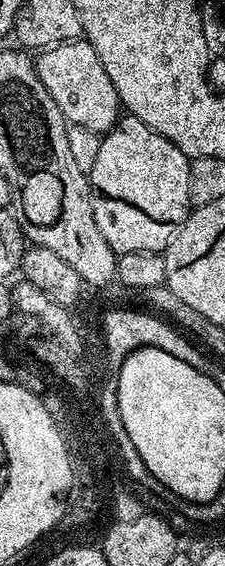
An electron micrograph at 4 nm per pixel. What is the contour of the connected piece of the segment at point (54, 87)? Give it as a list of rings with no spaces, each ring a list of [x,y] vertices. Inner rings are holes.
[[[73,40],[41,50],[35,64],[38,80],[42,80],[50,100],[58,104],[65,122],[90,128],[90,132],[101,136],[116,127],[122,117],[118,88],[114,88],[106,68],[102,68],[102,60],[98,60],[98,52],[87,40]]]

